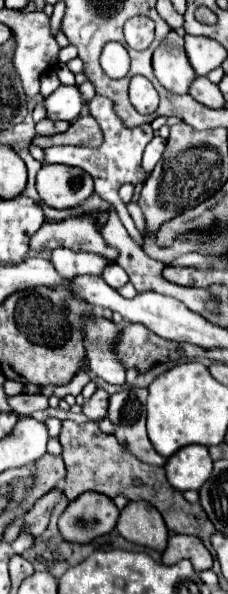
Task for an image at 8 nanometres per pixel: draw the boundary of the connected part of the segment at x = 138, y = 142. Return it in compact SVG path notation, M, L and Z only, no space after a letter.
M94 96L92 102L88 104L88 110L90 110L90 116L96 118L96 122L100 124L102 134L104 134L104 142L97 148L82 146L52 146L46 148L42 164L66 164L66 166L78 166L78 168L86 170L93 178L96 194L112 204L129 235L140 247L143 247L143 237L136 228L126 204L120 199L118 188L126 182L130 182L130 184L144 184L146 182L148 176L142 170L142 152L144 152L146 144L152 140L152 128L150 128L150 124L142 124L138 128L128 130L120 122L120 118L114 114L114 104L104 96Z

